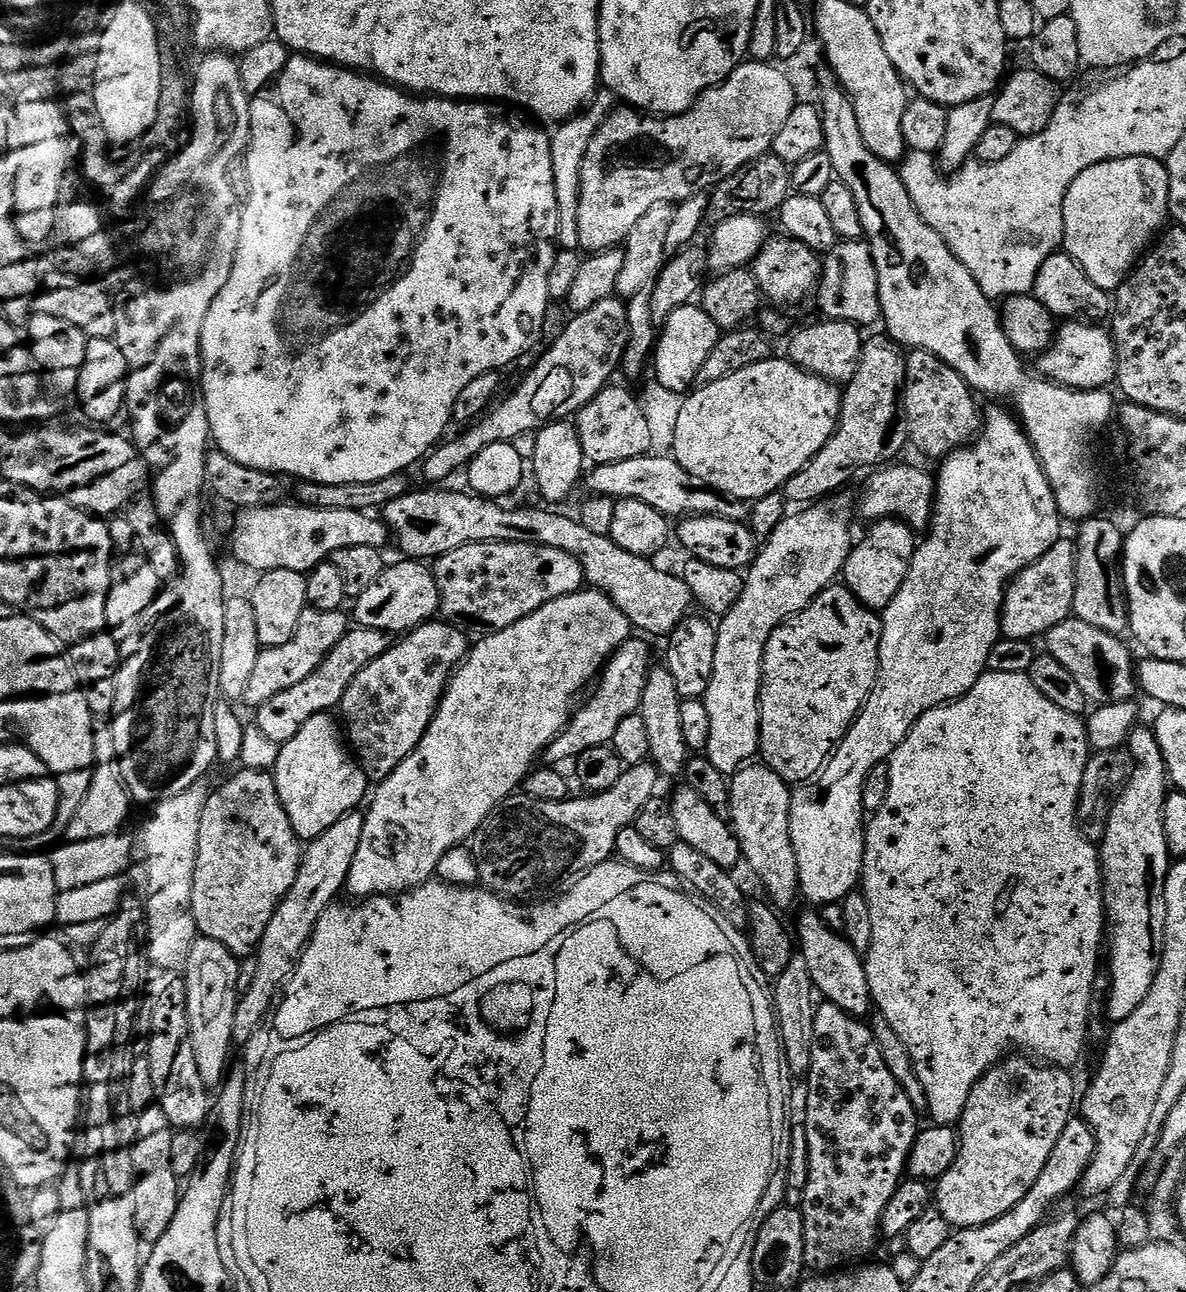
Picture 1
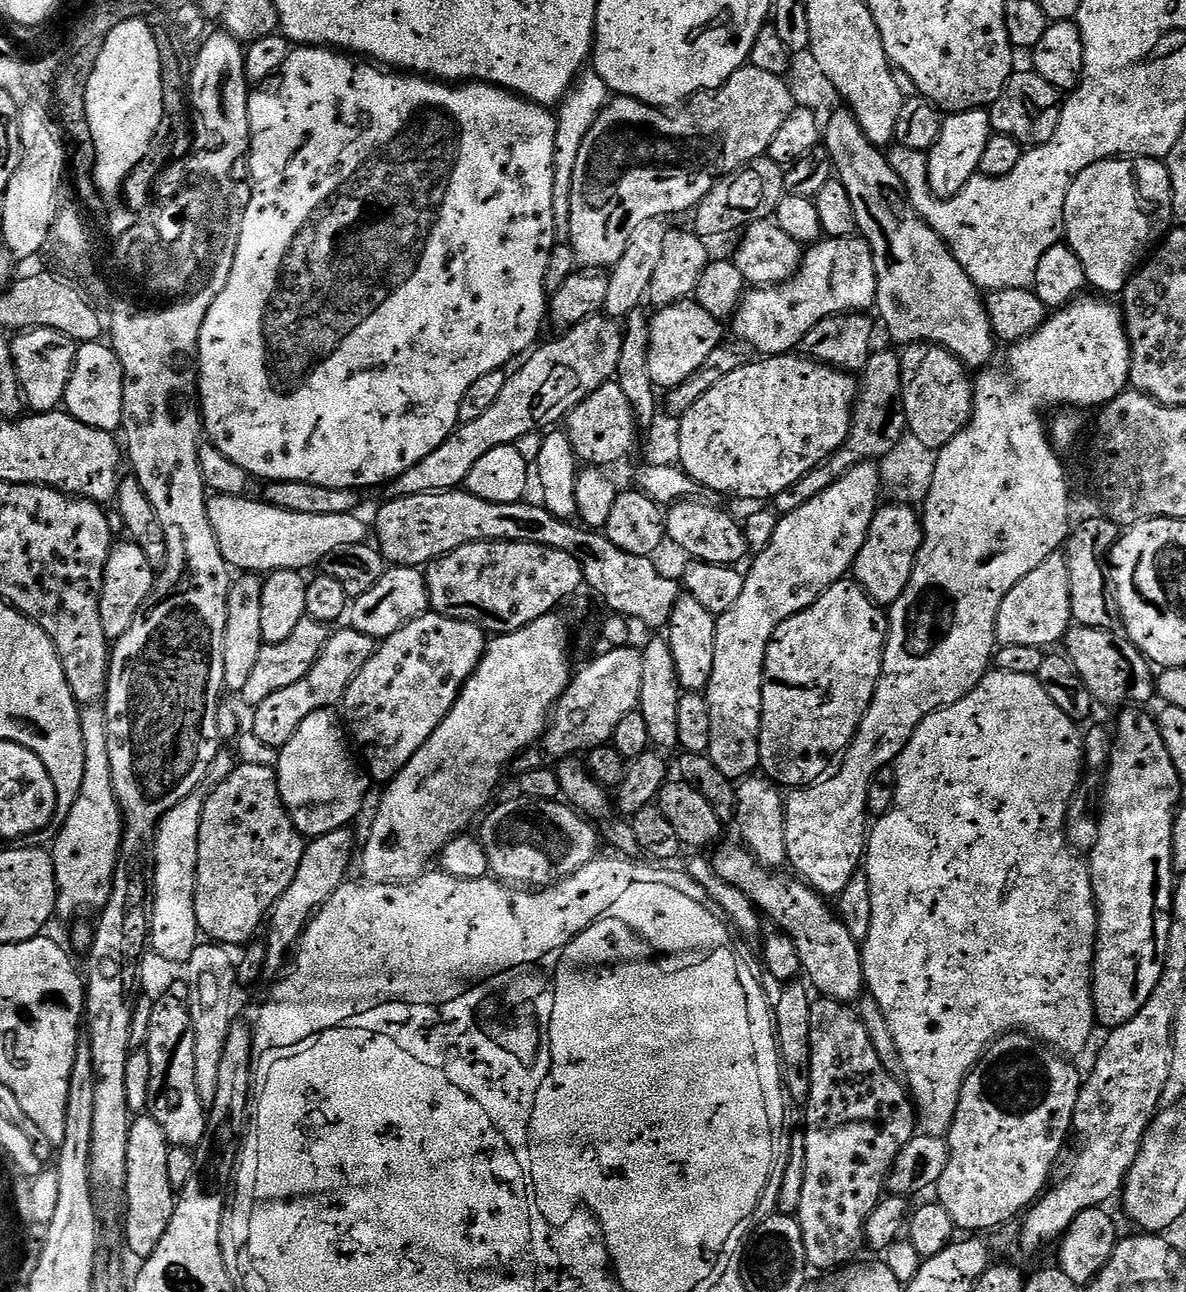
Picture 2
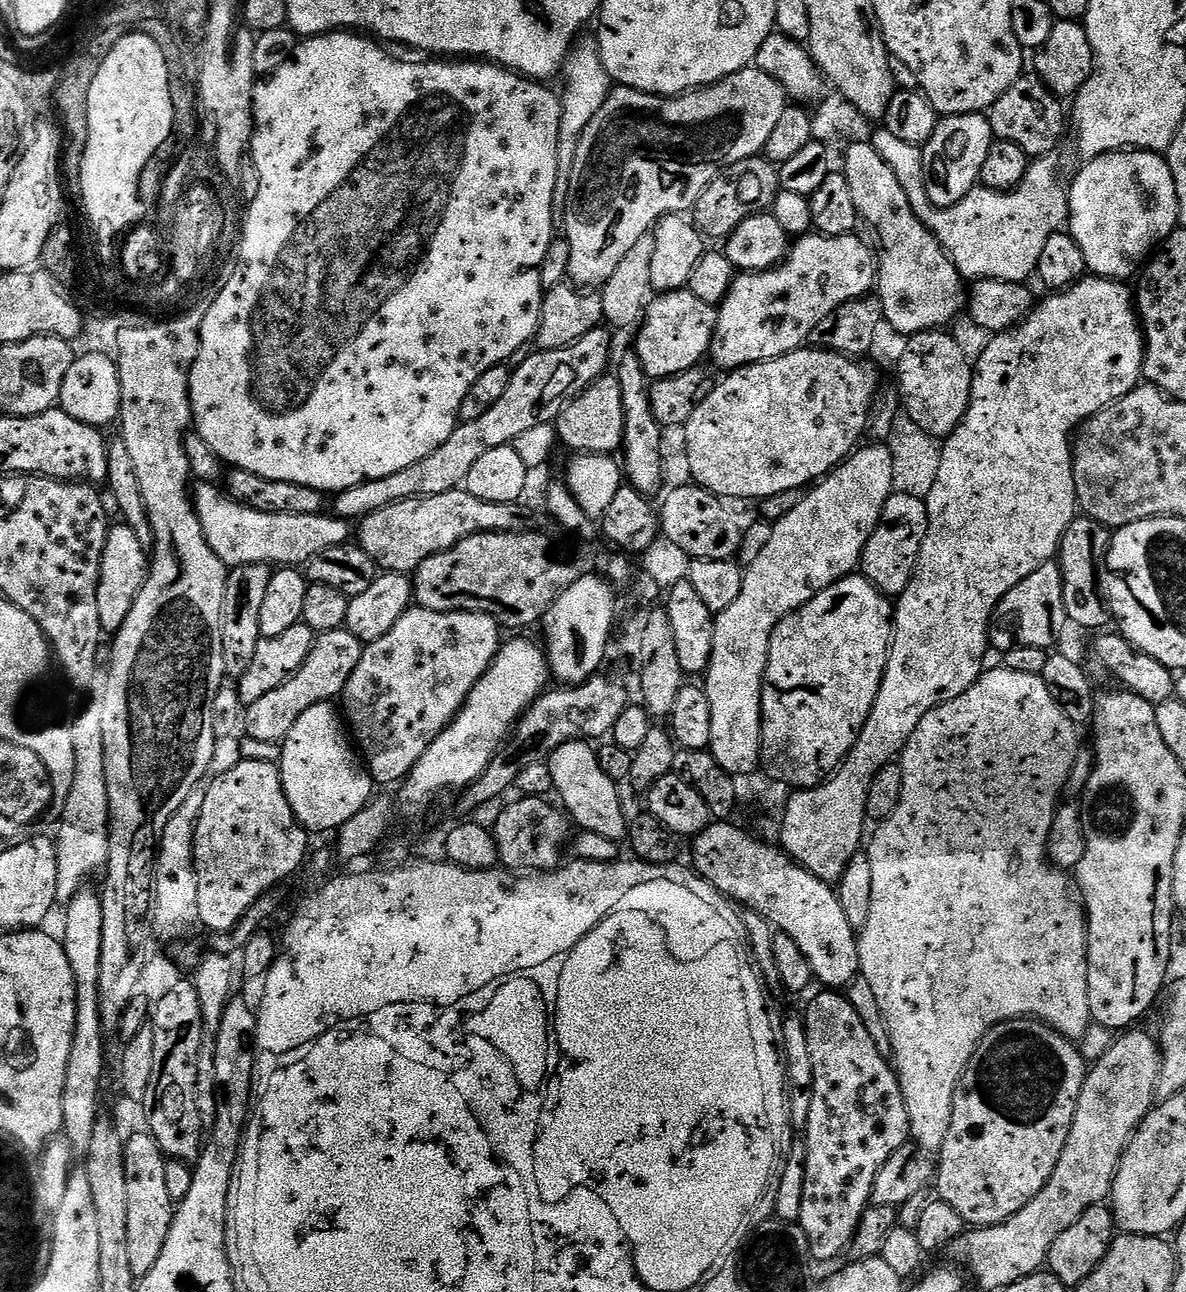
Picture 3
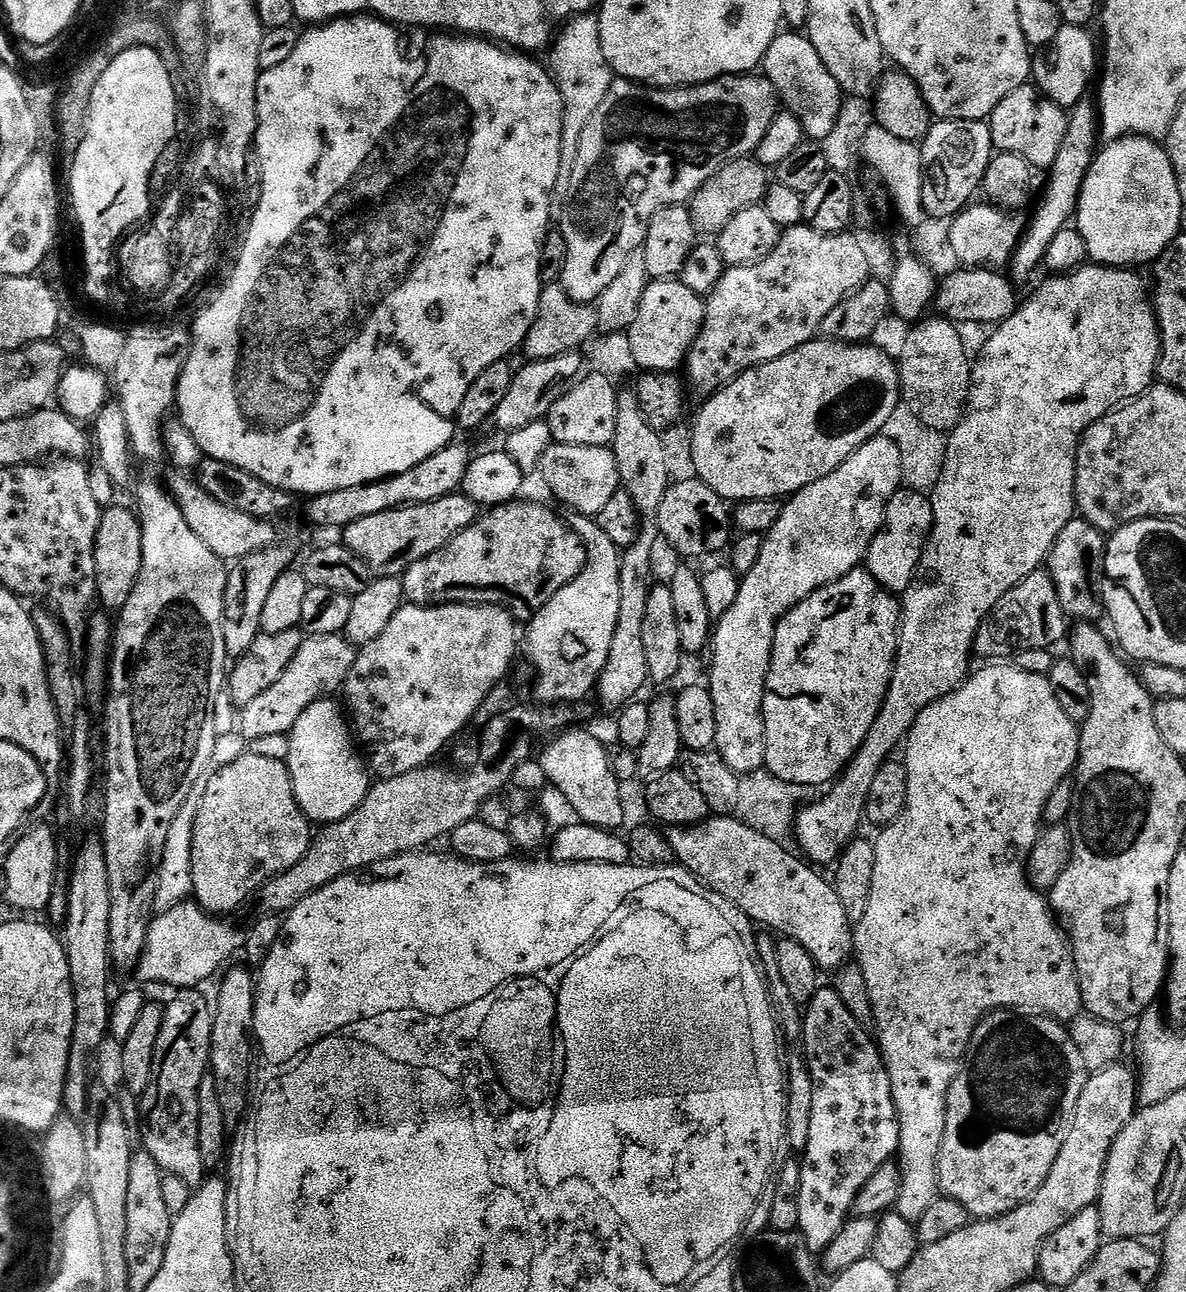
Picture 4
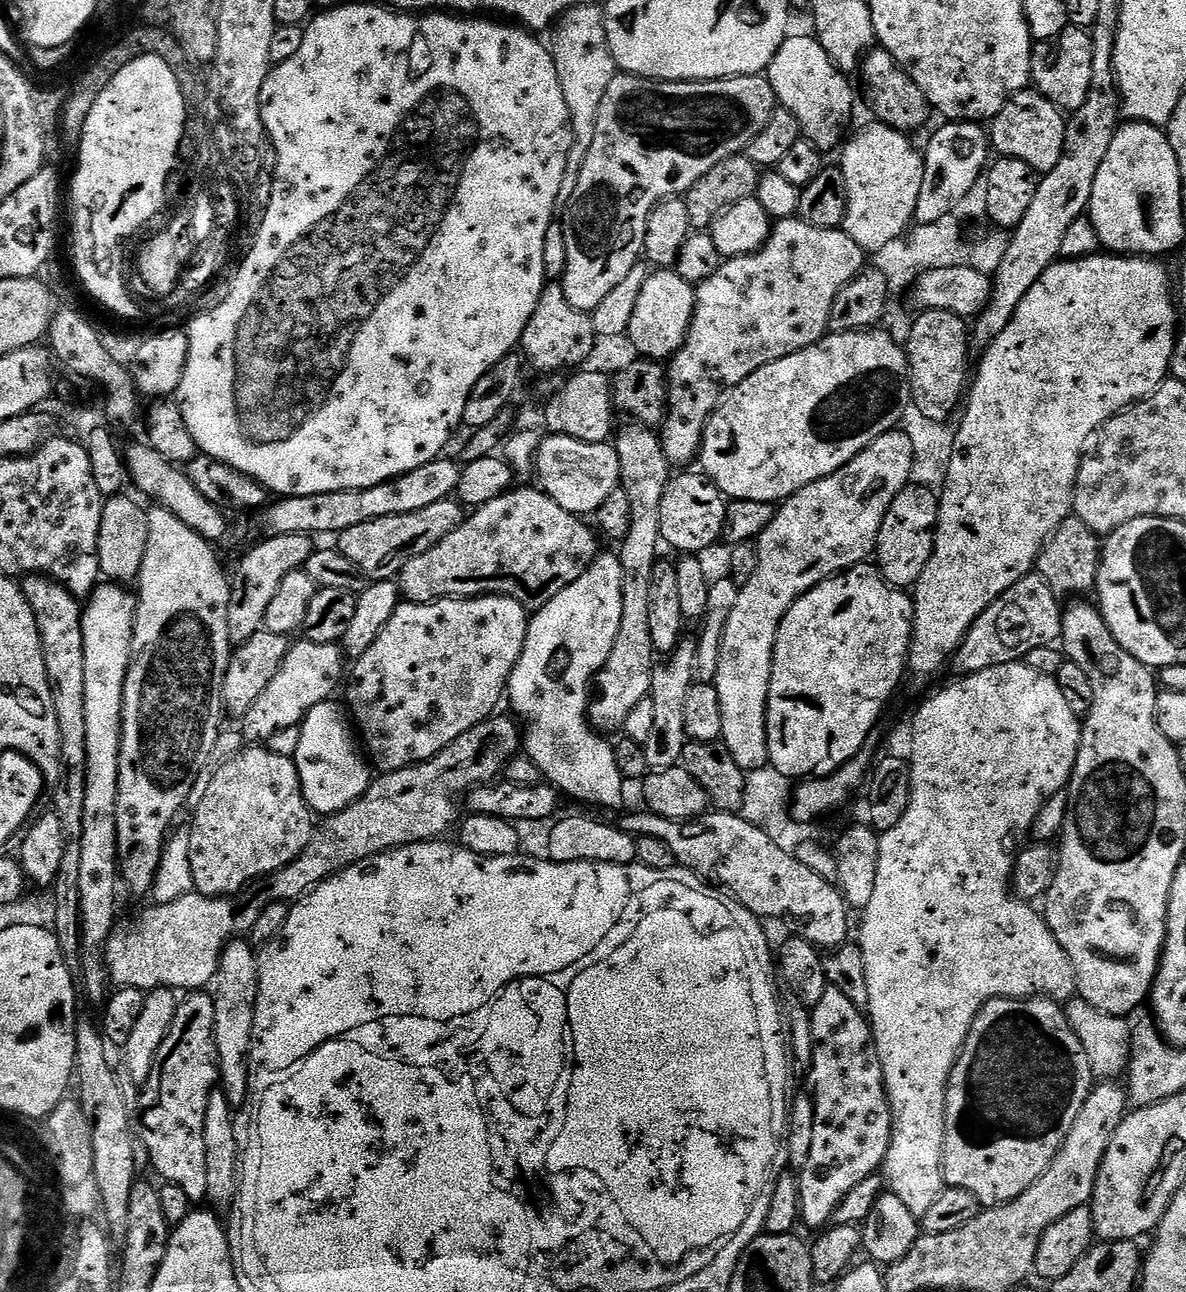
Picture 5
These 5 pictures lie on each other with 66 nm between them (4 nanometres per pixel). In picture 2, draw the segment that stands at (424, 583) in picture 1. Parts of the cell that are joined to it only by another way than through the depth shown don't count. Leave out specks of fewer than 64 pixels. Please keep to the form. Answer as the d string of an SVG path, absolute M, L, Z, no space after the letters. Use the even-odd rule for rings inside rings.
M392 566L385 570L382 578L378 578L378 582L374 582L374 586L370 586L370 590L366 590L366 594L357 596L351 601L350 627L379 642L390 634L402 630L402 626L424 615L429 608L428 581L425 573L418 568Z

